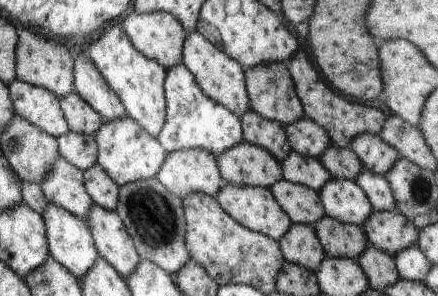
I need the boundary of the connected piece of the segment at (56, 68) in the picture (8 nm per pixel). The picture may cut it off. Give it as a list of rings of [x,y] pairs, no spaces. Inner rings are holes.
[[[27,28],[18,29],[18,42],[16,47],[16,79],[31,85],[42,87],[54,93],[59,99],[74,91],[74,58],[69,50],[59,44],[52,44],[43,36],[35,35]]]

